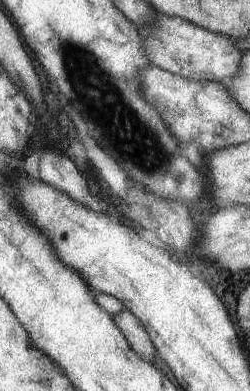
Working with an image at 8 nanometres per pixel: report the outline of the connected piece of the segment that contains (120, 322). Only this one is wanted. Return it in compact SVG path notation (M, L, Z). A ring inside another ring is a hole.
M126 309L115 316L111 316L114 325L122 332L124 339L128 341L128 345L140 355L140 357L150 357L156 355L154 346L150 341L149 335L142 327L142 324Z

